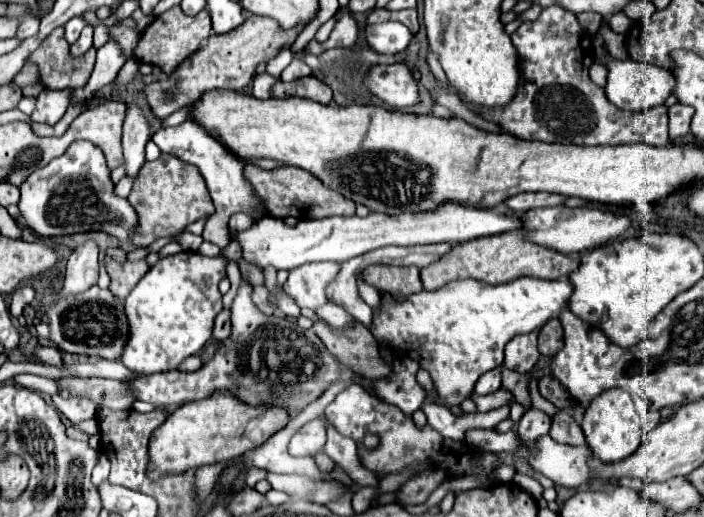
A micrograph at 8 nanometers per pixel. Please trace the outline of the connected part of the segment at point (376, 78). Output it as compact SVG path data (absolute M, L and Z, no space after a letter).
M374 65L364 75L370 95L378 97L392 109L410 109L420 103L420 89L406 65Z

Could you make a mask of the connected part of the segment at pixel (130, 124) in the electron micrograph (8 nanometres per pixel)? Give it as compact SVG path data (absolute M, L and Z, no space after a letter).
M132 105L126 113L124 119L124 135L122 135L122 145L124 145L124 165L128 175L138 177L138 169L144 163L144 147L150 139L150 129L148 123L140 111L140 107Z

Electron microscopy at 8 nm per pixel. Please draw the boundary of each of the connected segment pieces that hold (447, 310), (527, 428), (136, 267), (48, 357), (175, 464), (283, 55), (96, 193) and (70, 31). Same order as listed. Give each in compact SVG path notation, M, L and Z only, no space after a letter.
M520 277L504 285L488 285L474 279L450 281L438 291L418 291L402 301L398 301L390 293L384 293L380 309L374 311L372 315L370 331L376 337L376 341L388 343L388 347L392 347L396 353L402 355L416 353L420 367L426 369L434 381L436 397L428 393L426 401L438 403L448 409L452 405L460 405L474 391L474 385L480 375L502 365L504 347L512 337L542 327L556 311L562 311L566 307L570 295L572 285L568 281L546 281L532 277Z
M530 409L524 413L524 417L518 421L518 435L522 437L522 441L532 443L536 441L540 435L546 435L550 431L550 423L552 419L540 411L540 409Z
M144 259L126 261L126 263L108 261L106 273L110 275L110 291L114 293L114 297L124 301L126 295L130 293L130 289L144 277L146 271L148 271L148 265L144 263Z
M38 347L38 349L36 349L36 357L38 357L42 363L54 365L54 367L58 367L58 369L64 369L64 367L66 367L66 363L64 363L64 359L62 359L62 351L58 351L58 349Z
M214 393L206 401L192 401L178 407L166 417L166 421L152 433L148 445L148 477L160 479L168 473L184 473L194 467L224 463L234 457L252 451L254 445L262 445L276 431L284 429L290 417L286 411L270 405L250 407L236 401L230 393Z
M282 47L282 49L278 51L278 55L268 61L268 69L266 69L266 71L268 71L270 75L274 75L276 79L280 79L280 73L290 65L290 61L292 61L292 51L290 51L290 47Z
M74 141L64 155L48 163L44 169L38 169L26 177L20 185L20 201L18 209L26 225L38 233L40 237L56 237L70 233L86 233L86 231L104 231L108 235L118 237L120 241L128 241L138 227L138 215L128 199L118 197L114 193L114 183L110 179L110 169L106 165L104 153L90 141Z
M74 17L74 19L70 19L68 21L68 29L66 29L66 37L70 37L70 41L68 43L74 43L74 39L78 39L80 37L80 31L86 27L86 23L84 23L84 19L80 19L80 17Z

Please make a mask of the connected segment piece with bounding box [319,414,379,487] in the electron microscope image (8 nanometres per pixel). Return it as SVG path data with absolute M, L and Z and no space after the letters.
M324 414L320 415L319 418L324 419L327 427L326 454L338 466L343 468L357 485L377 487L379 479L374 473L361 465L357 456L358 448L356 443L352 439L345 438L342 434L338 433Z

